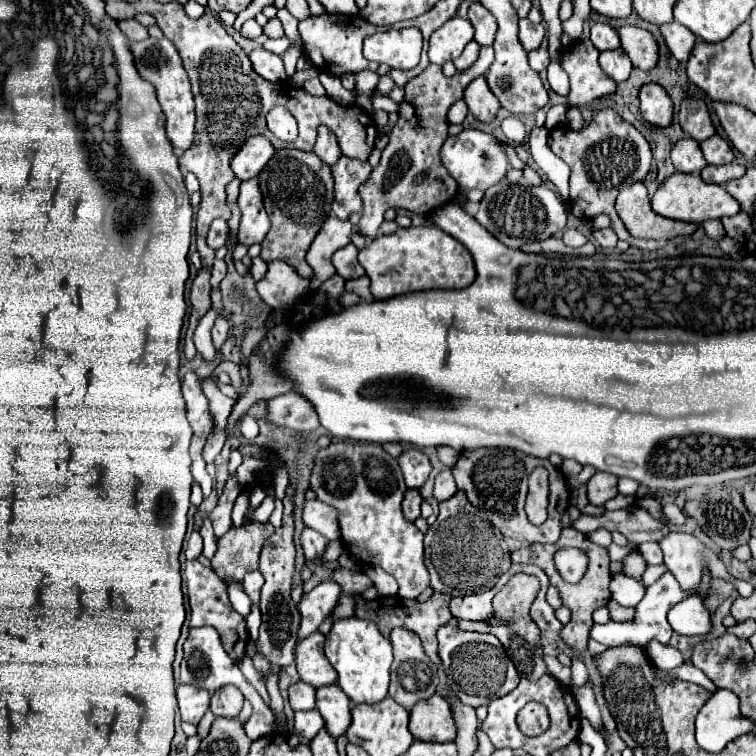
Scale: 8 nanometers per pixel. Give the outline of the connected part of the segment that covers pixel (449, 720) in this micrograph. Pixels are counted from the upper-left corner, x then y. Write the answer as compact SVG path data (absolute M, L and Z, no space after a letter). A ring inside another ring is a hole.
M436 693L428 701L416 703L416 707L410 711L410 733L418 741L454 741L456 723L446 699Z

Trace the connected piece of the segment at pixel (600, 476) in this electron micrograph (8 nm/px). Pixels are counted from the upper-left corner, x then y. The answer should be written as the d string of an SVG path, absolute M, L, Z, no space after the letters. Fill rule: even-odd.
M598 471L590 481L588 481L588 499L594 505L604 505L608 499L614 499L618 495L616 489L618 477L612 473L602 473Z

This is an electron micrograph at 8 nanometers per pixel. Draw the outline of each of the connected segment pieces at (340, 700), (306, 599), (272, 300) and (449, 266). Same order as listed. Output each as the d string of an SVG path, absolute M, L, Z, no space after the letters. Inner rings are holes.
M338 685L316 689L316 709L324 717L326 731L336 739L350 727L350 699L340 691Z
M322 581L310 593L304 593L298 605L302 615L298 639L306 639L306 635L314 633L318 625L336 609L340 597L340 585L334 581Z
M272 261L268 263L266 277L256 283L256 289L272 309L286 309L308 291L308 285L310 279L300 277L288 263Z
M436 225L408 227L392 235L380 235L358 253L358 261L366 269L370 291L378 301L416 291L464 289L472 285L476 275L470 251Z

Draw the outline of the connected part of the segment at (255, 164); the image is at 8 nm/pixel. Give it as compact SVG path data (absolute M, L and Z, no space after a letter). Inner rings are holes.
M260 135L258 137L250 137L240 147L240 151L234 155L234 159L232 159L232 171L242 181L258 177L260 171L272 159L274 153L276 153L276 149L272 147L272 143L266 137L260 137Z

